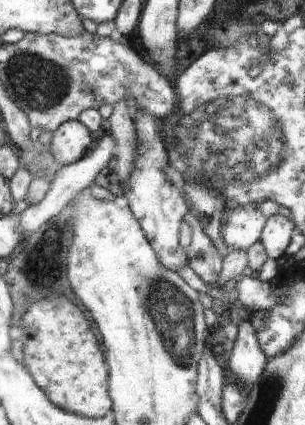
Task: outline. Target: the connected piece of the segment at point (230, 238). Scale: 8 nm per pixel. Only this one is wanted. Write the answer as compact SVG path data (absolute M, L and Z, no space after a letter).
M254 203L242 204L228 212L220 229L228 251L248 251L260 241L266 221Z

